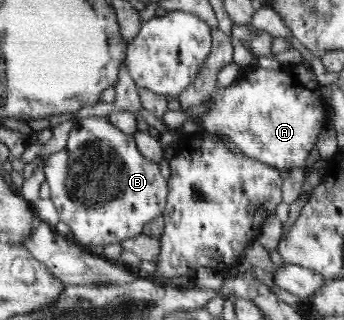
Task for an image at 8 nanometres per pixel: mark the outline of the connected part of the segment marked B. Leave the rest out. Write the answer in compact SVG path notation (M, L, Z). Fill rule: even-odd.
M89 116L79 120L70 132L64 150L45 157L43 171L59 220L70 226L80 246L90 246L96 250L104 244L124 242L138 236L146 222L156 220L156 216L165 212L169 187L158 169L158 163L142 156L137 150L134 136L122 133L107 116Z

